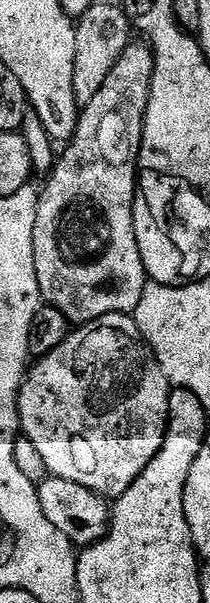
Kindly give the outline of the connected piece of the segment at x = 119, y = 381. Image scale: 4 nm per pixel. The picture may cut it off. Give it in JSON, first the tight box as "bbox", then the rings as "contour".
{"bbox":[17,312,170,498],"contour":[[[109,312],[103,318],[92,320],[90,324],[80,325],[76,330],[70,331],[69,336],[59,347],[51,350],[51,354],[40,357],[28,369],[25,380],[21,383],[21,393],[17,399],[21,432],[24,439],[30,440],[38,448],[43,462],[47,462],[50,476],[58,476],[67,482],[75,482],[79,486],[87,486],[87,490],[97,492],[100,496],[116,498],[125,493],[131,486],[131,482],[135,482],[135,478],[139,478],[139,474],[143,474],[143,470],[147,470],[147,462],[151,462],[151,458],[155,458],[155,454],[159,454],[165,441],[165,431],[169,425],[170,391],[169,379],[163,374],[155,354],[149,348],[149,343],[143,338],[136,319],[123,312]]]}

